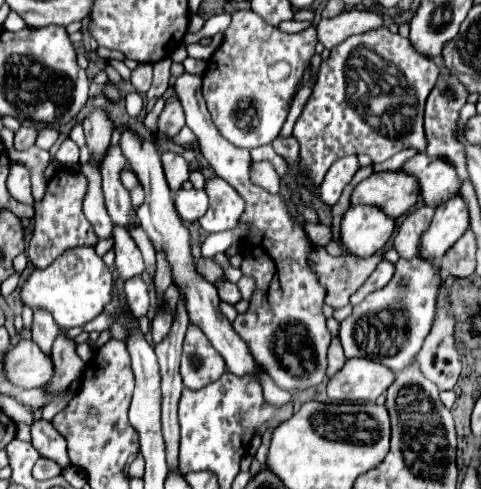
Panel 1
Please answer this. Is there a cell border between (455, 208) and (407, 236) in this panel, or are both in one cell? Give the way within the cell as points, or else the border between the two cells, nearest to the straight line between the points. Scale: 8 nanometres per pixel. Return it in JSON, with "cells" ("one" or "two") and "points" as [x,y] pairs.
{"cells":"two","points":[[421,257],[421,238],[423,237],[423,234],[426,232],[426,229],[429,229],[429,226],[431,225],[431,220],[433,219],[435,209]]}

